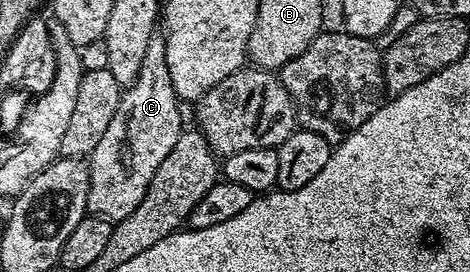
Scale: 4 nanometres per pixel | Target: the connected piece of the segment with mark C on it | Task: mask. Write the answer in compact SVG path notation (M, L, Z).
M154 34L147 42L143 66L139 66L135 82L122 91L115 118L111 118L99 146L95 146L87 158L87 209L92 215L116 222L127 218L127 214L132 214L135 206L143 202L143 194L147 194L147 186L151 186L155 170L159 170L163 158L175 150L175 142L179 142L181 137L180 107L175 86L171 86L171 74L167 74L165 37Z

